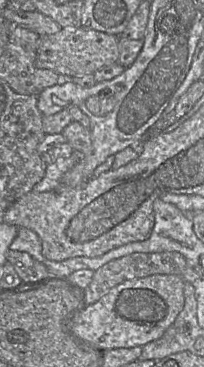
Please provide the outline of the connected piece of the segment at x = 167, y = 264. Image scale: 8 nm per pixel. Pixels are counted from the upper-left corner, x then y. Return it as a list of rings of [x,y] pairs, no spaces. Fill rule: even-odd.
[[[179,252],[132,253],[112,260],[94,272],[92,281],[83,290],[85,306],[94,304],[113,287],[131,279],[151,275],[179,275],[186,268],[186,259]]]

